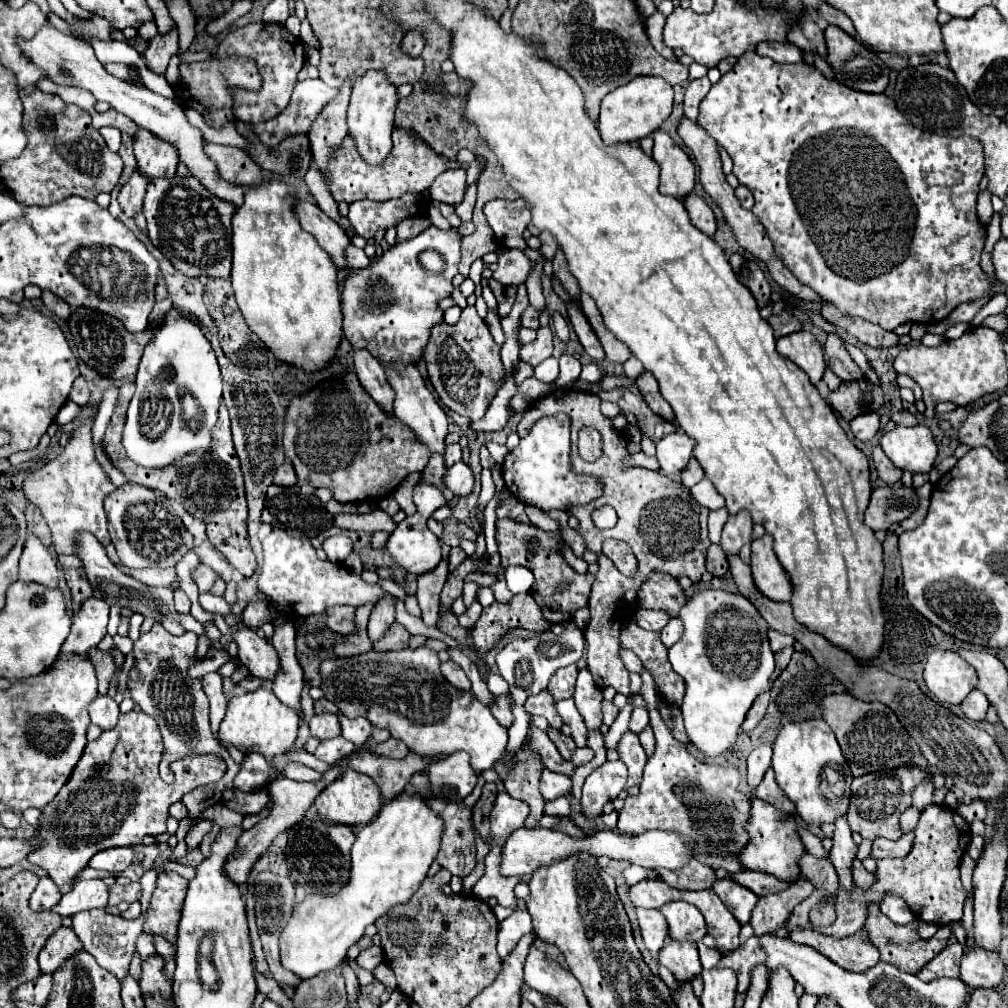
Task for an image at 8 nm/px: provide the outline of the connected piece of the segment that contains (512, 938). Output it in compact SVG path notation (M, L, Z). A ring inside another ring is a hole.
M516 909L512 915L503 920L498 929L496 946L500 958L504 960L504 957L508 957L508 953L516 947L518 939L531 930L531 916L526 909Z

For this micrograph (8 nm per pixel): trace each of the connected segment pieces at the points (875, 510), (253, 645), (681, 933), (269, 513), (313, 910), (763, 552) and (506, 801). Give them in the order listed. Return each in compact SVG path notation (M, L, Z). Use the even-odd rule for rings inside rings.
M902 483L878 487L872 491L872 499L866 509L866 525L874 531L886 531L892 523L908 519L916 511L918 501L916 489Z
M238 627L232 631L234 641L238 645L238 659L250 669L254 677L274 681L274 677L280 673L280 659L276 649L262 637L256 635L256 631Z
M672 901L660 907L660 913L666 917L670 925L670 937L676 941L702 941L706 935L706 925L702 913L686 903L686 901Z
M272 485L268 489L266 505L262 511L262 523L270 523L272 527L282 527L284 531L288 531L294 537L316 537L334 527L334 515L330 515L324 509L322 501L316 495L302 493L302 489L298 485L294 485L294 487Z
M406 793L384 803L374 821L358 829L352 845L352 873L346 889L334 897L310 895L294 907L290 923L280 935L280 961L298 975L310 979L320 971L338 967L350 945L354 945L368 925L388 913L394 905L406 903L420 887L444 833L444 821L436 815L420 793Z
M764 535L756 541L752 541L752 559L750 559L752 579L758 591L768 597L770 601L788 603L792 597L792 585L778 563L774 549L772 549L772 537Z
M498 793L496 805L490 815L492 825L492 845L502 845L512 831L524 827L524 821L530 813L530 807L524 801L510 797L508 793Z

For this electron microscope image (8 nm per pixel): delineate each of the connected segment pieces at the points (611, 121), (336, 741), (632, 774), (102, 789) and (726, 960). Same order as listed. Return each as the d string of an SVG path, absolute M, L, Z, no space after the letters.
M636 77L626 85L620 85L602 99L598 131L606 145L632 143L648 137L670 117L672 113L672 87L662 77Z
M334 737L334 739L322 741L322 743L318 745L318 749L316 749L314 755L316 755L320 761L334 763L334 761L338 761L342 755L352 753L354 749L356 749L356 747L354 747L350 741L346 741L344 737Z
M626 731L616 747L618 751L618 757L620 761L628 767L628 783L626 783L626 789L632 787L632 785L638 785L640 779L642 779L642 769L646 765L646 753L638 741L638 735L636 733L630 733Z
M142 711L122 713L116 729L104 731L96 741L86 745L70 781L60 789L56 799L44 807L42 827L38 831L44 847L28 857L32 865L42 867L50 875L60 893L72 889L74 875L88 865L94 853L110 847L138 845L146 835L166 833L168 807L192 789L220 781L226 771L226 763L220 757L186 757L170 765L174 783L164 783L158 775L160 755L160 729L154 717Z
M750 937L748 941L742 941L742 945L724 955L716 967L732 967L736 977L738 977L738 993L746 993L748 989L748 977L750 977L750 971L754 969L754 963L764 963L766 961L766 951L762 949L760 945L760 937Z

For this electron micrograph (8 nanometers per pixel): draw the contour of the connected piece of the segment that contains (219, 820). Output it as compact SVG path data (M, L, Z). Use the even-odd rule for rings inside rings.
M220 803L220 805L214 805L214 809L210 807L210 809L204 813L202 819L212 819L220 829L226 829L226 827L238 827L238 825L242 823L244 815L240 815L240 813L232 811L232 809L228 809L224 803Z

